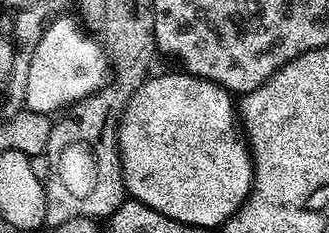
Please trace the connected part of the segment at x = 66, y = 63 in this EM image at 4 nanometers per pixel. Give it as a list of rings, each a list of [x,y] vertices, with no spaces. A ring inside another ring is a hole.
[[[69,16],[53,18],[39,39],[39,47],[31,59],[31,71],[27,71],[24,108],[30,113],[56,114],[99,92],[110,80],[111,61],[104,44],[100,40],[92,41],[81,30],[80,23]]]

